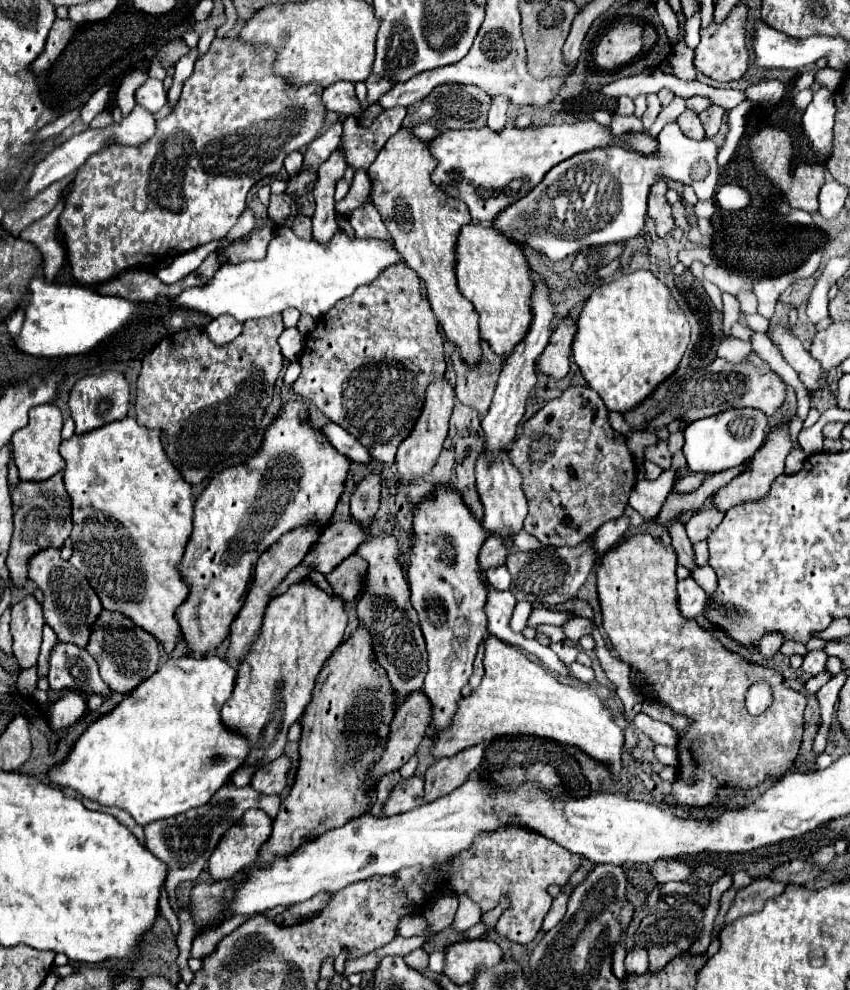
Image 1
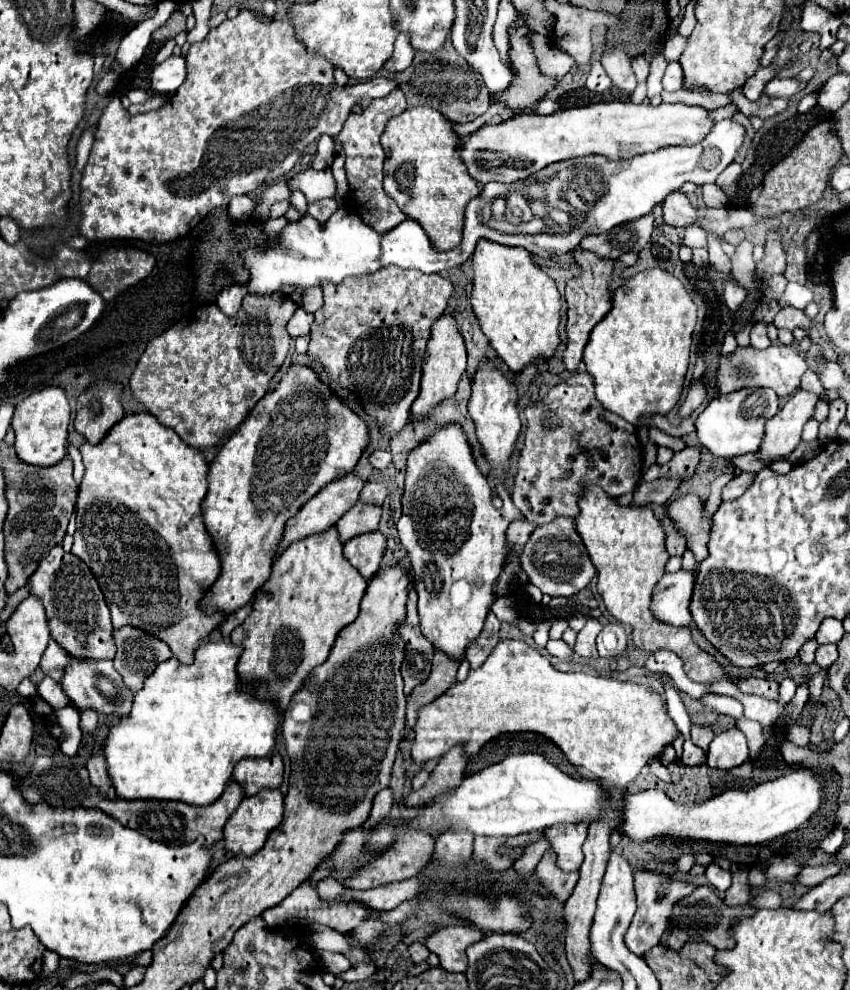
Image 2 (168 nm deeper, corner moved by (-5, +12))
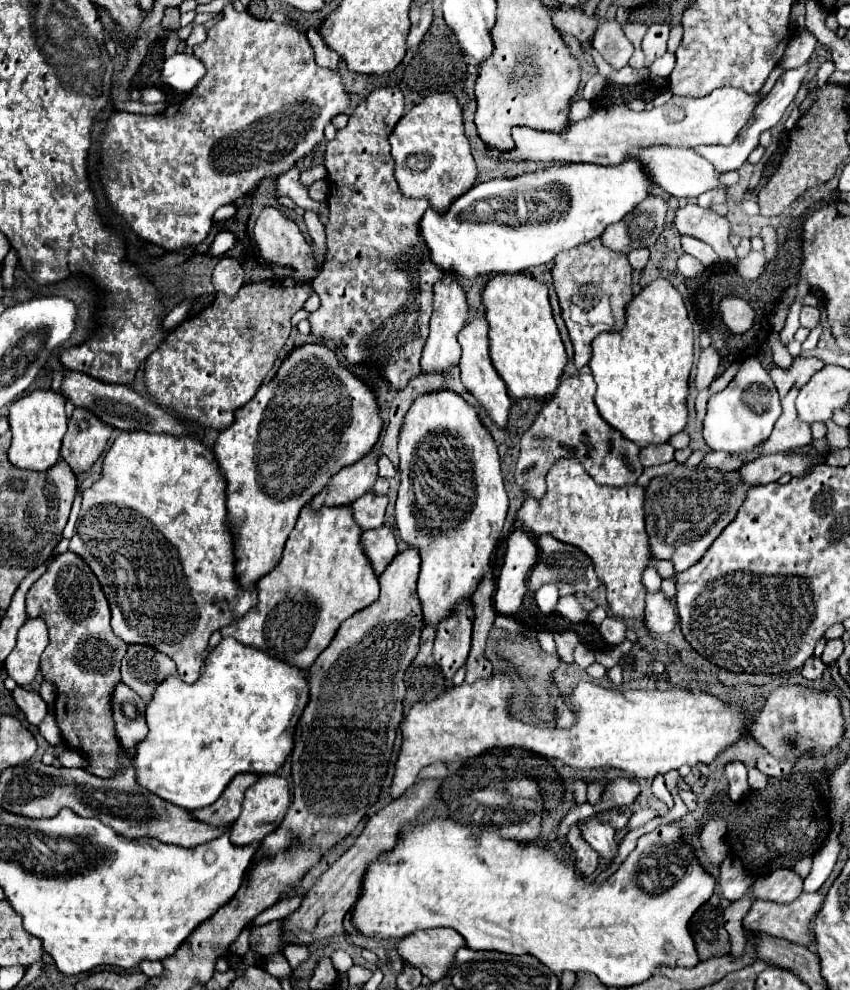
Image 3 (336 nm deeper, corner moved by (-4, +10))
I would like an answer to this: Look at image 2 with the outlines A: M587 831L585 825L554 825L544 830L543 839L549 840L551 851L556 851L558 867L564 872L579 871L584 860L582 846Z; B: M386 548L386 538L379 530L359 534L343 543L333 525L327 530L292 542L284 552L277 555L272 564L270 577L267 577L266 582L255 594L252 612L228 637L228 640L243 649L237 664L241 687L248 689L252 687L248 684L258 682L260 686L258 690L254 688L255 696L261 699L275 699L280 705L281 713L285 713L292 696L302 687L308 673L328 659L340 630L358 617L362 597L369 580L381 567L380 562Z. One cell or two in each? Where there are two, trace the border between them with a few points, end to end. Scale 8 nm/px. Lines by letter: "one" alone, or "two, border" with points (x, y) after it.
A: one
B: two, border (344, 543), (342, 549), (343, 556), (368, 581)

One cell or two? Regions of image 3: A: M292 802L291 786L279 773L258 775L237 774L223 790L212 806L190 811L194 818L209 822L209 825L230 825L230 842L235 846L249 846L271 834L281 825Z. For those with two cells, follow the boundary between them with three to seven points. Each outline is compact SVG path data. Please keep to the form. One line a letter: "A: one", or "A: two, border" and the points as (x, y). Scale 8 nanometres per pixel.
A: two, border (260, 775), (245, 791), (239, 815), (231, 825)

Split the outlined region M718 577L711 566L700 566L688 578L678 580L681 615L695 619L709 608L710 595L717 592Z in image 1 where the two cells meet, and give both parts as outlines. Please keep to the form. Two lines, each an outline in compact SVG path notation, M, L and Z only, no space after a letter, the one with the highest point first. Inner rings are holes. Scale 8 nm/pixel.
M706 565L698 567L698 569L692 573L692 578L707 592L707 595L713 595L717 592L718 577L711 566Z
M692 575L678 580L677 595L683 616L695 619L698 614L706 612L709 608L710 595L707 595L707 592L695 582Z

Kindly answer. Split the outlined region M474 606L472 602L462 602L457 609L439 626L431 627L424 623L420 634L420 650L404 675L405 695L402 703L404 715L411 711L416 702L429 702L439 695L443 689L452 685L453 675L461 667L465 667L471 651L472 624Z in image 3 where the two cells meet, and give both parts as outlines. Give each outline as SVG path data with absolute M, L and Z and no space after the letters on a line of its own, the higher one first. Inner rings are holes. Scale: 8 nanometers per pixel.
M462 602L449 618L436 627L432 656L445 677L446 687L452 685L455 672L465 667L471 651L473 620L472 602Z
M424 623L420 634L420 650L404 675L405 695L402 703L404 715L416 702L429 702L446 689L446 681L432 656L436 627Z

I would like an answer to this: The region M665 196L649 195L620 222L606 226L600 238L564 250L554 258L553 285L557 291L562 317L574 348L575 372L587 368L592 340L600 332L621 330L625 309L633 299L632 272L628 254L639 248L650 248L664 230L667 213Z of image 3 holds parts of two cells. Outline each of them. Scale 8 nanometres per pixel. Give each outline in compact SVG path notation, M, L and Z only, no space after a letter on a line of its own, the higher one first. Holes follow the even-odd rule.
M649 195L626 218L606 226L601 243L625 255L639 248L650 248L664 230L667 204L665 196Z
M597 238L564 250L554 258L553 285L557 291L562 317L574 348L575 372L587 368L591 358L592 340L600 332L621 330L625 309L633 299L632 272L628 255L610 250Z

